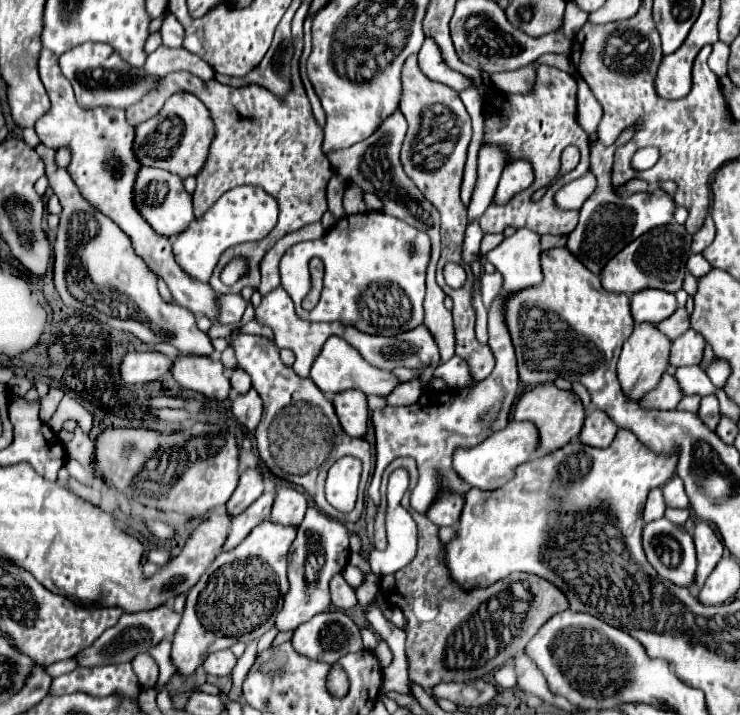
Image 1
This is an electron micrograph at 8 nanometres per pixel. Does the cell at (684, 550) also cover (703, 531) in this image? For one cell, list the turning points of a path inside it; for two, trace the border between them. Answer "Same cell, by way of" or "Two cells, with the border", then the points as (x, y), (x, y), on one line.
Two cells, with the border (692, 533), (697, 557), (695, 584), (693, 584), (692, 589)

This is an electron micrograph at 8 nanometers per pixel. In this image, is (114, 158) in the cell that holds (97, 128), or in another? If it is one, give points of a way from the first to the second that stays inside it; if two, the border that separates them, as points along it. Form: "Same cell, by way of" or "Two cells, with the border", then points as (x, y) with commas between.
Same cell, by way of (99, 144)

